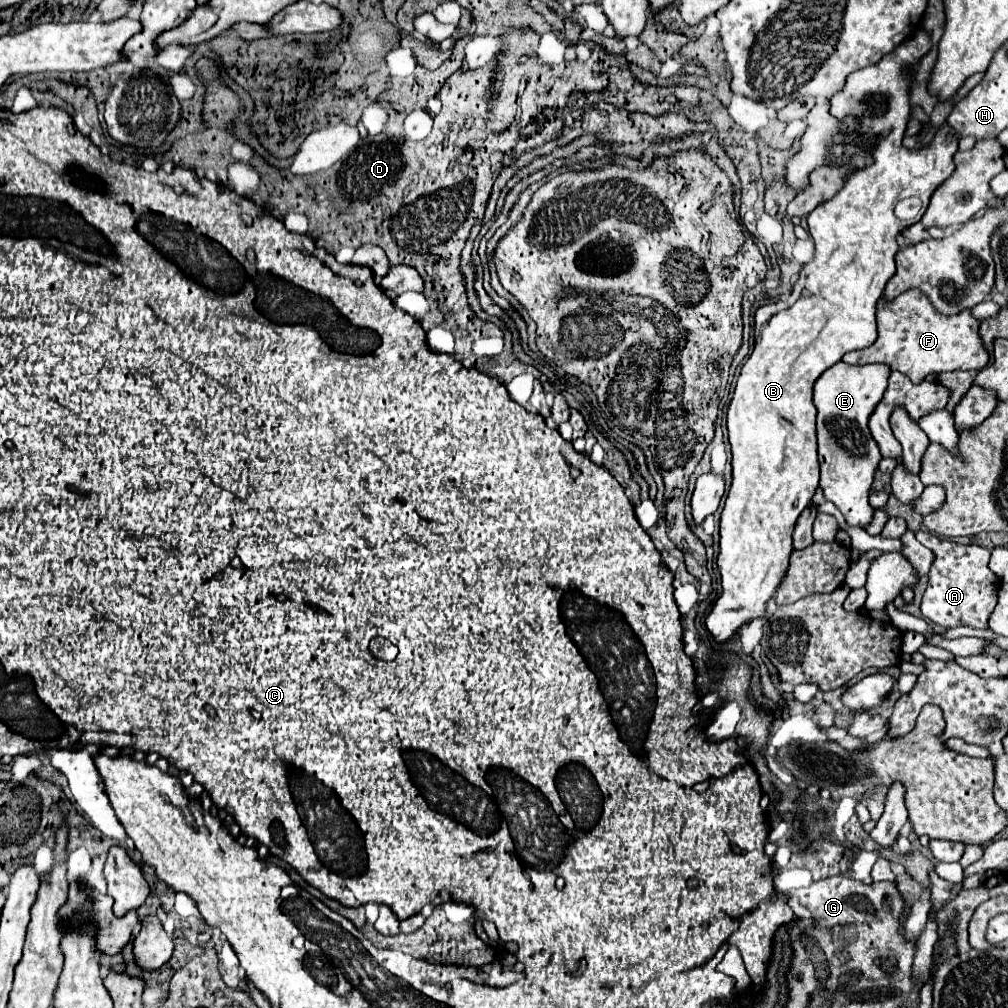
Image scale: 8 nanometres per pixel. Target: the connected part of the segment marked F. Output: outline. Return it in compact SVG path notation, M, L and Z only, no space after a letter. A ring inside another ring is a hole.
M909 289L891 301L885 297L879 299L877 341L867 349L845 353L841 361L849 365L885 363L891 371L905 373L913 383L921 383L927 375L949 371L951 367L983 369L989 363L989 351L983 347L979 325L981 321L971 315L971 309L955 315L943 315L933 309L929 297L925 297L919 289Z

